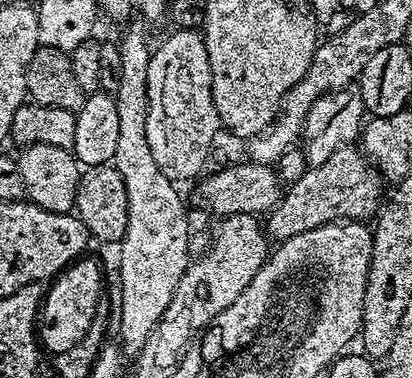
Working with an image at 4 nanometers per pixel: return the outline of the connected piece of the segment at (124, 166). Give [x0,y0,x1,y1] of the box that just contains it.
[112,25,192,355]

